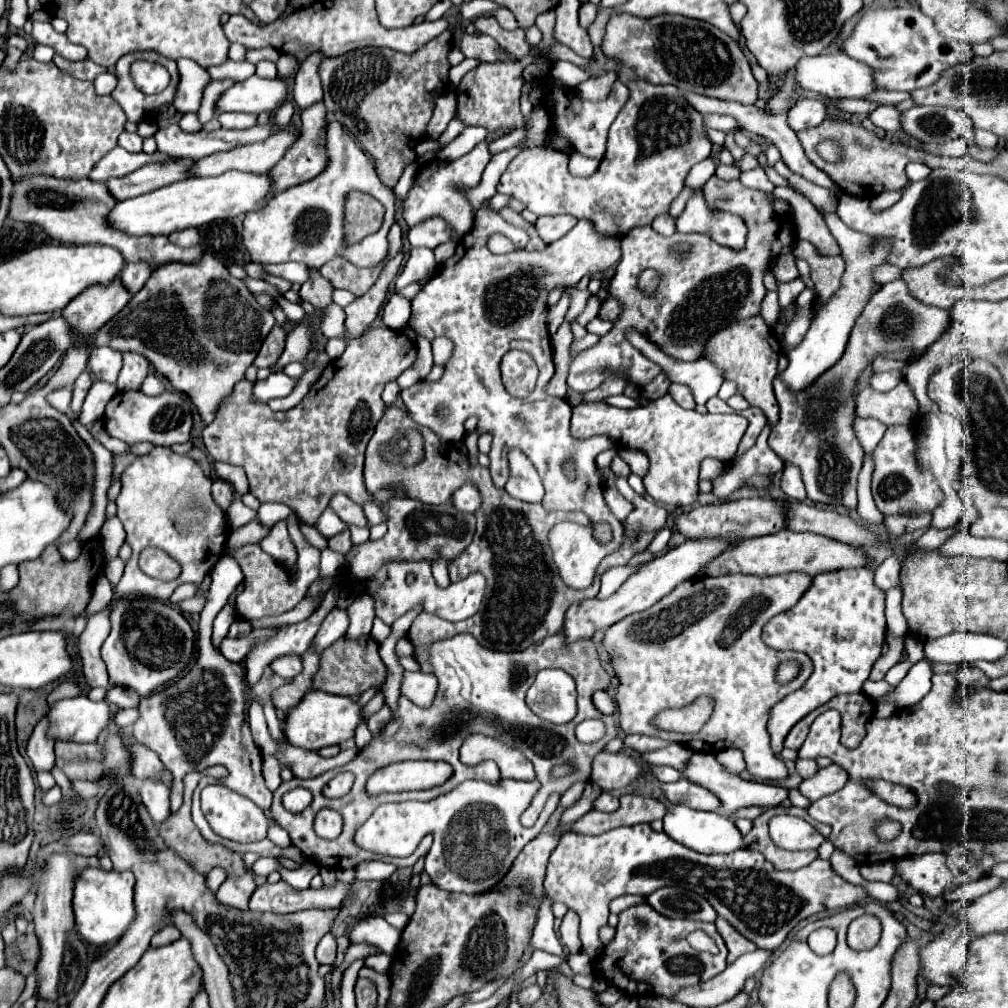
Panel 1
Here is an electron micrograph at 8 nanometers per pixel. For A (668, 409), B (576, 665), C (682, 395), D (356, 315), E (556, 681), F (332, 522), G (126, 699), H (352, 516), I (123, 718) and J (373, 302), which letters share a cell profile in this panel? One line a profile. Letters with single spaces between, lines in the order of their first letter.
A
B
C
D J
E
F
G
H
I

